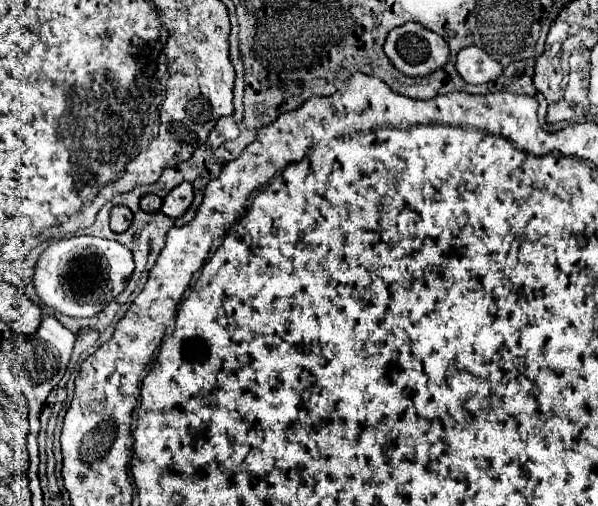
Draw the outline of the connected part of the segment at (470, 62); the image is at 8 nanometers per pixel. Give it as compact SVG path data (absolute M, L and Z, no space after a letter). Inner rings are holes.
M468 46L458 52L456 70L468 84L492 82L502 74L502 66L478 46Z

